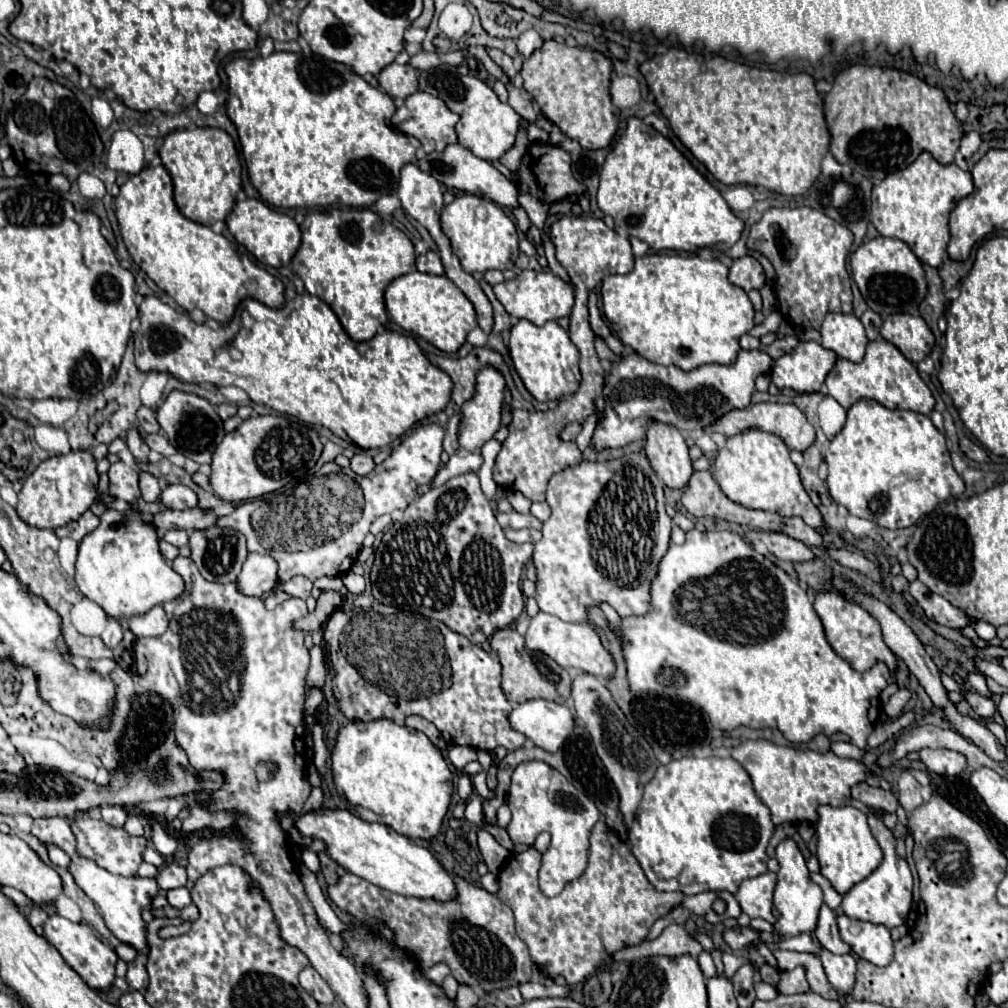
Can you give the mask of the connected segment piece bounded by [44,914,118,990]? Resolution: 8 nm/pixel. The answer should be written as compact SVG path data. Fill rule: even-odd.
M50 914L50 918L44 922L44 934L46 940L60 952L60 956L64 958L64 962L76 970L82 980L94 988L94 990L108 990L114 982L114 964L118 960L116 952L112 950L110 944L106 944L96 932L94 928L90 928L84 922L72 922L60 914Z

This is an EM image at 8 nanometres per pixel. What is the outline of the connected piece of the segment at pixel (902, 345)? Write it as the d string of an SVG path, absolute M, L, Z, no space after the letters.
M890 314L880 328L880 336L894 344L914 364L918 364L934 346L928 324L920 316L910 314Z

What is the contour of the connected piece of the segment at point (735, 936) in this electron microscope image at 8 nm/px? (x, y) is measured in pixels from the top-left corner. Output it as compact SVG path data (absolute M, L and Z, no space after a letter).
M734 926L734 928L724 930L722 938L724 938L724 942L726 942L732 950L742 950L742 948L752 940L752 938L758 938L758 932L752 930L752 928Z

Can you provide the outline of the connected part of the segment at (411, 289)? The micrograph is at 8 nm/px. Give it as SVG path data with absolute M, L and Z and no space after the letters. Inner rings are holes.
M418 270L404 274L386 288L384 302L392 322L408 332L422 336L442 352L456 352L466 342L470 328L476 326L476 312L472 302L448 276L422 274Z

